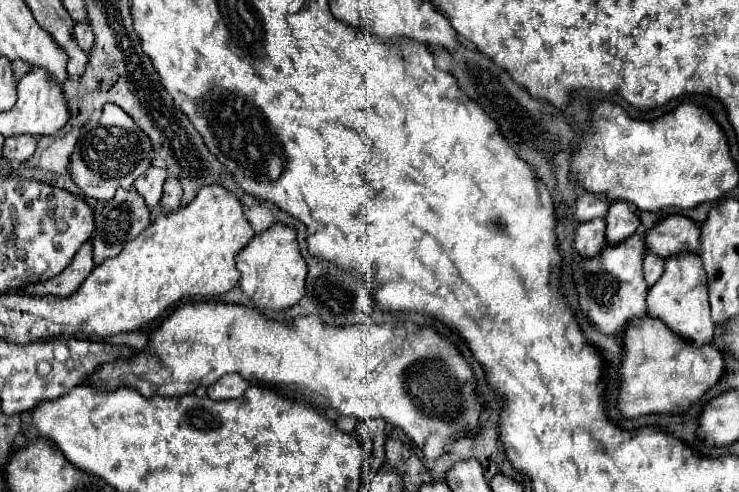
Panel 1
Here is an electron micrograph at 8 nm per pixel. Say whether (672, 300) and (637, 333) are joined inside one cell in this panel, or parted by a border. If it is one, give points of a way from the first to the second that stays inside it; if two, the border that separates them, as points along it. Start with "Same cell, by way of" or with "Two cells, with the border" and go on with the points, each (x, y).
Two cells, with the border (647, 315), (662, 320), (674, 334), (678, 334), (682, 338), (693, 340), (701, 345), (715, 342)

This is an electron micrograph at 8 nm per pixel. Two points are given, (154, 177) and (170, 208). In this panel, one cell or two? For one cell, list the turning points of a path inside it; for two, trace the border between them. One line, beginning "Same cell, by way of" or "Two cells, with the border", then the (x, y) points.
Two cells, with the border (160, 205), (163, 196), (163, 187), (165, 181), (169, 177)

